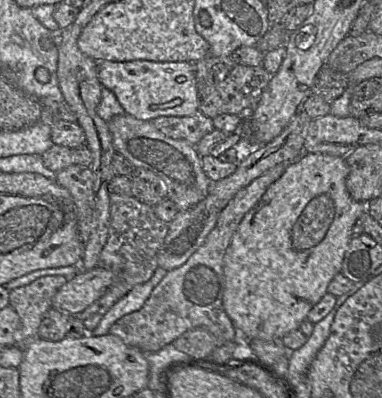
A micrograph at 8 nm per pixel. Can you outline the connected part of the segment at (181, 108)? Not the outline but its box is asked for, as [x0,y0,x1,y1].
[97,61,199,121]

